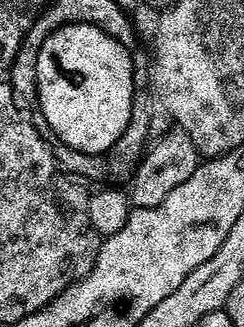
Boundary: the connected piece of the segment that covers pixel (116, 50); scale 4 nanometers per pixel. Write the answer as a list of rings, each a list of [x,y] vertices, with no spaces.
[[[77,22],[76,24],[68,24],[61,26],[56,32],[52,32],[48,36],[48,40],[44,40],[44,44],[40,44],[38,49],[38,59],[36,60],[36,72],[38,73],[38,93],[36,97],[36,106],[40,113],[44,116],[44,120],[48,120],[48,124],[52,128],[54,138],[59,142],[63,142],[66,146],[79,150],[88,154],[103,154],[106,150],[111,150],[119,140],[124,128],[128,126],[130,113],[133,104],[133,66],[135,59],[130,58],[131,51],[116,40],[112,40],[112,36],[108,36],[108,32],[104,32],[100,28],[96,28],[90,22]]]

